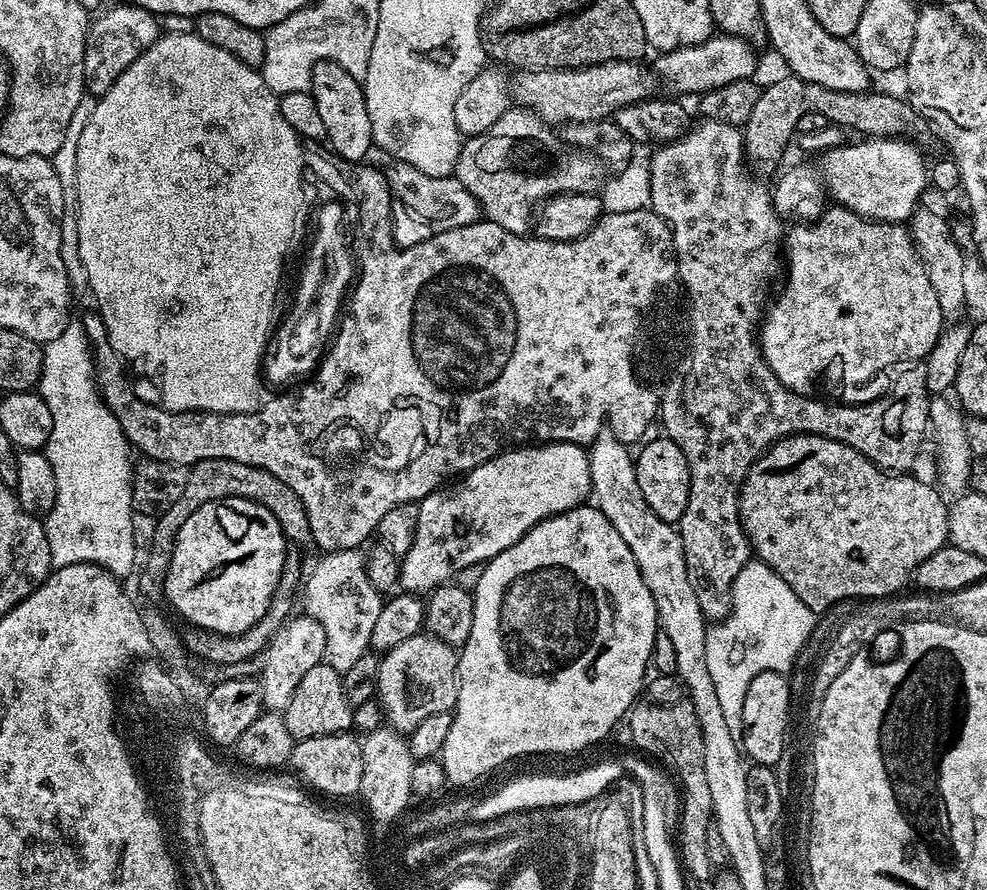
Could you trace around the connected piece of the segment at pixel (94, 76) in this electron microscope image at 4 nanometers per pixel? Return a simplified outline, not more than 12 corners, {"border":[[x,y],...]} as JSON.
{"border":[[144,8],[91,21],[84,87],[99,98],[162,35]]}

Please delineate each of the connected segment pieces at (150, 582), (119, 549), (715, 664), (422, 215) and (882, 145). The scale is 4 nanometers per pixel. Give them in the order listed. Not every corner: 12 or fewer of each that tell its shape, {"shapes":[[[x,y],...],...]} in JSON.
{"shapes":[[[246,462],[191,465],[186,491],[156,517],[140,584],[163,589],[182,522],[231,496],[266,506],[285,541],[311,541],[302,498]],[[87,331],[43,345],[53,569],[138,564],[130,445]],[[761,560],[732,583],[706,666],[734,742],[763,672],[791,673],[817,617]],[[409,164],[386,168],[393,201],[432,230],[481,219],[455,175]],[[905,138],[823,153],[823,187],[866,220],[907,221],[930,168]]]}

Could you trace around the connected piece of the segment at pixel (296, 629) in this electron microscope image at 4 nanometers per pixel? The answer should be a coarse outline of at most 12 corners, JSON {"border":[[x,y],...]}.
{"border":[[293,615],[258,673],[267,711],[283,713],[306,670],[322,663],[323,627]]}

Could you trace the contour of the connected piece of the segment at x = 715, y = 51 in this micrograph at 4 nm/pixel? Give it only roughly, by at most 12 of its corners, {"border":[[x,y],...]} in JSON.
{"border":[[713,35],[657,55],[676,92],[755,77],[749,41]]}

